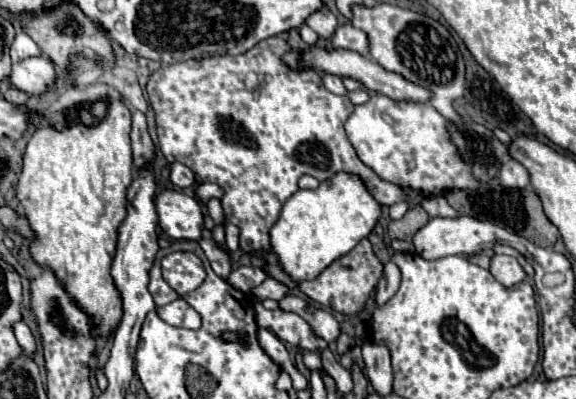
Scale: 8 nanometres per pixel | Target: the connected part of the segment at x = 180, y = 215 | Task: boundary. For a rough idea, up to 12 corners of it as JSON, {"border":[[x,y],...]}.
{"border":[[179,191],[157,195],[159,227],[175,239],[203,237],[201,205]]}

